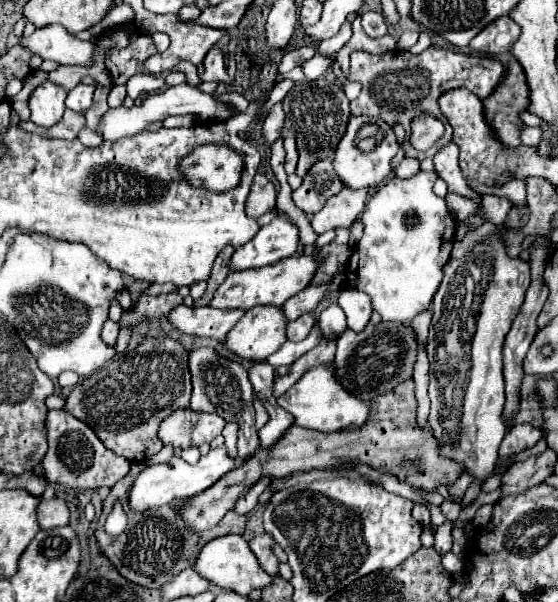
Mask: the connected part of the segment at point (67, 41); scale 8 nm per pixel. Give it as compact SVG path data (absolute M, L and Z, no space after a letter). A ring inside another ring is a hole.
M58 24L38 28L32 36L20 38L20 44L42 60L52 60L56 64L90 66L94 54L92 42L78 40Z

